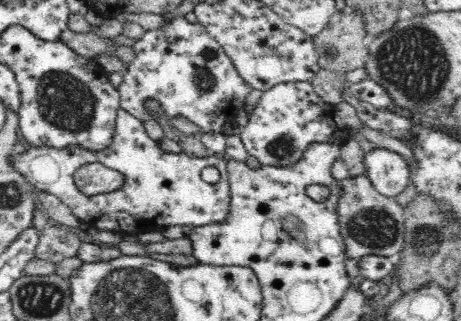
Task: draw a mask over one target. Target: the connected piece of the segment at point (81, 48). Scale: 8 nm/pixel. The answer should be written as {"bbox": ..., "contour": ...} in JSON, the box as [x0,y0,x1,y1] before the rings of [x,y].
{"bbox":[60,28,135,65],"contour":[[[70,28],[64,29],[60,40],[66,43],[75,53],[81,57],[96,58],[100,55],[117,56],[126,65],[135,59],[135,52],[132,47],[118,47],[110,44],[108,39],[104,39],[94,32],[76,33]]]}

